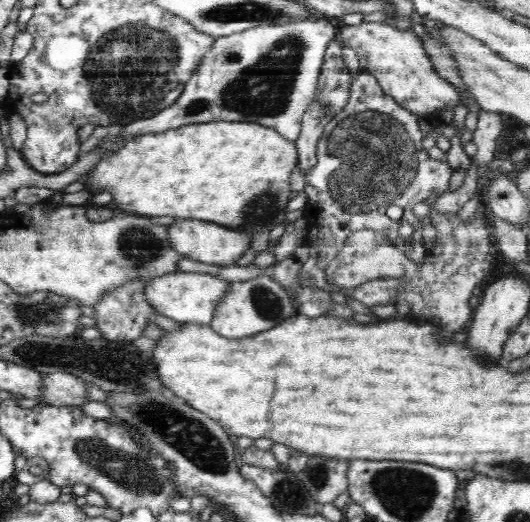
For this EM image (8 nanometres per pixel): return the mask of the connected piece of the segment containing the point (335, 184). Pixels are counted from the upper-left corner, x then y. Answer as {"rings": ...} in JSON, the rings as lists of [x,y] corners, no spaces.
{"rings":[[[360,69],[358,75],[351,80],[348,104],[325,125],[316,143],[316,163],[305,170],[309,199],[303,210],[307,220],[306,234],[310,256],[298,269],[298,286],[320,289],[328,294],[334,293],[334,287],[324,278],[324,271],[344,247],[346,239],[359,229],[385,232],[387,242],[409,258],[413,250],[413,240],[407,240],[398,234],[400,223],[408,222],[420,229],[422,221],[412,212],[412,207],[417,202],[426,201],[435,192],[443,194],[448,191],[453,172],[447,161],[433,159],[422,146],[423,136],[419,122],[418,116],[403,109],[390,94],[382,91],[380,84],[372,79],[370,74],[364,74]]]}

